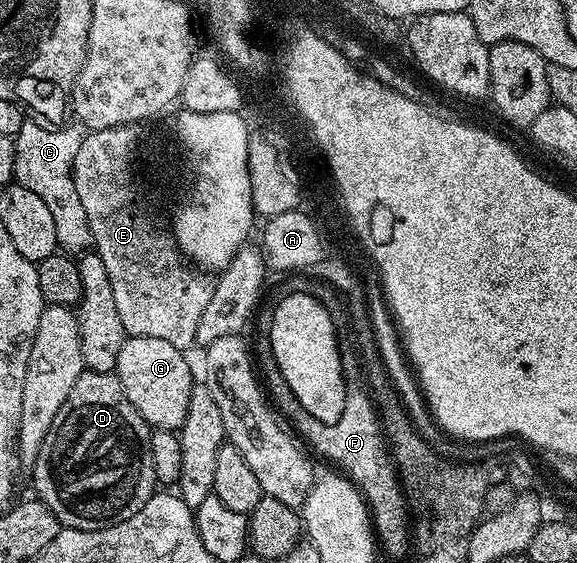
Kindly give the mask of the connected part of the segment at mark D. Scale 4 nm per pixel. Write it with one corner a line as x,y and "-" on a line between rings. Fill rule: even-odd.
83,370
72,386
72,394
60,406
48,434
44,434
38,457
34,460
34,488
37,499
56,514
62,528
100,530
116,526
136,514
152,498
159,483
150,449
152,429
140,418
136,406
128,402
124,386
120,386
114,372

